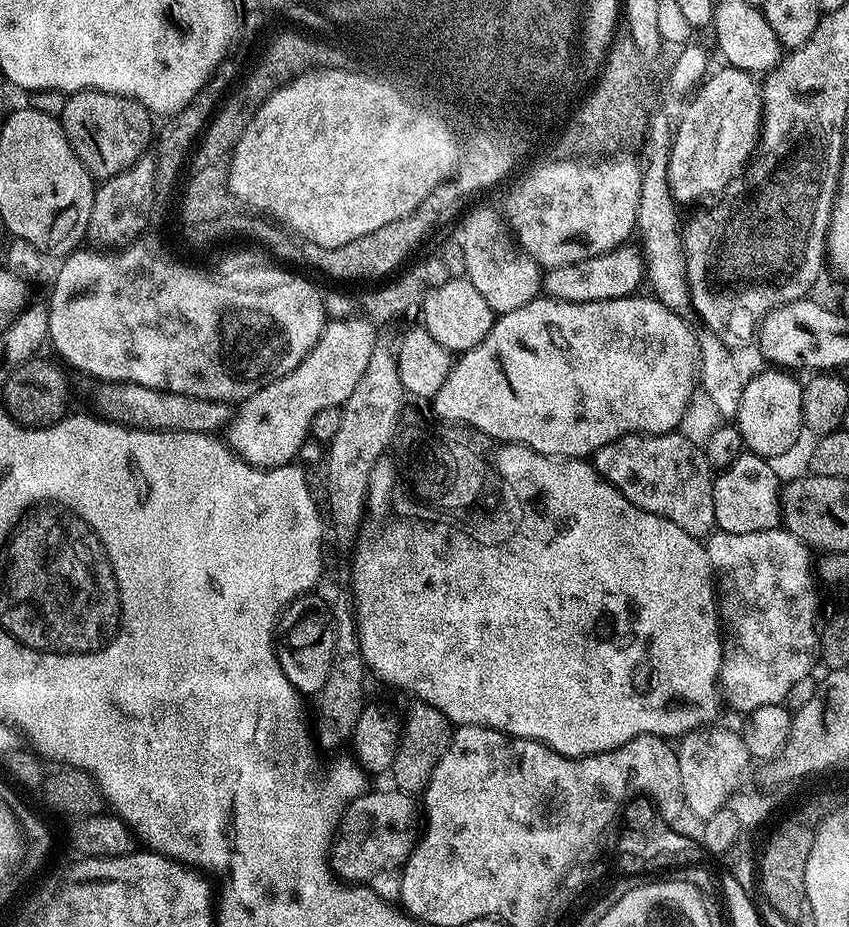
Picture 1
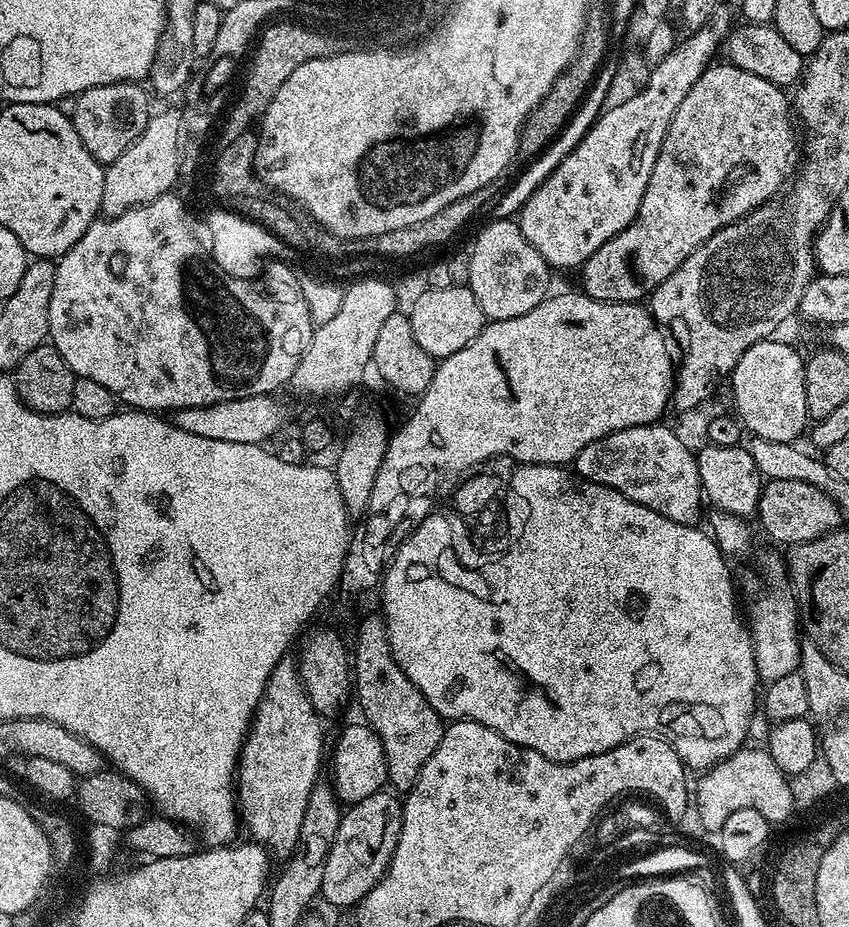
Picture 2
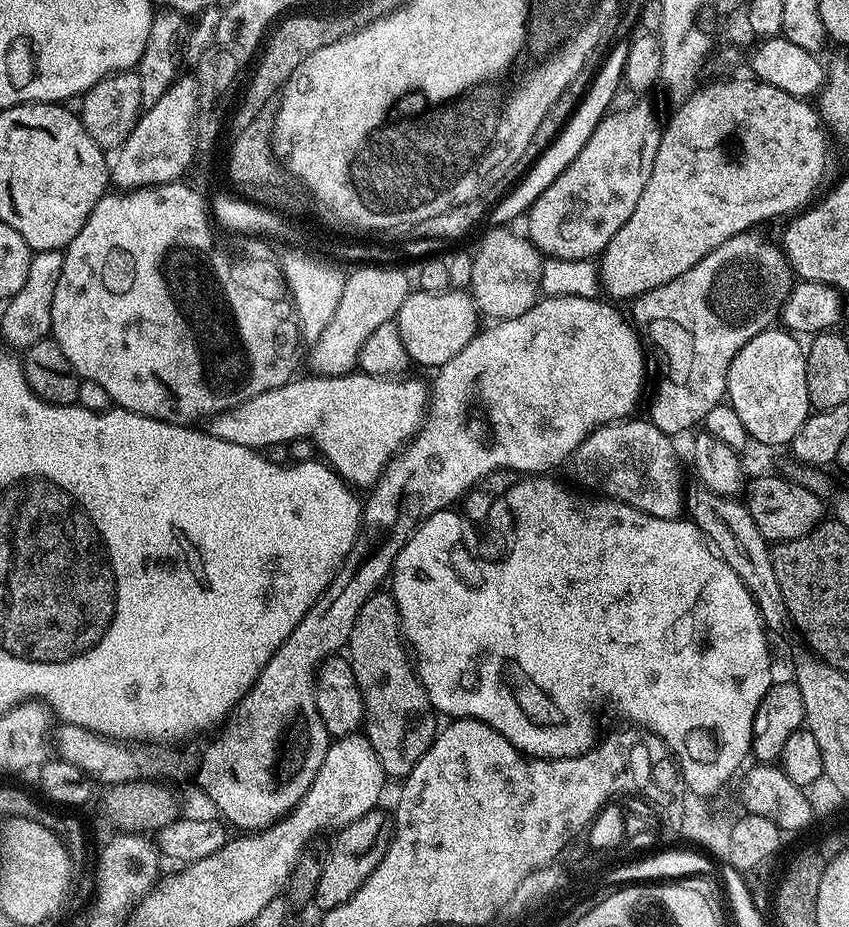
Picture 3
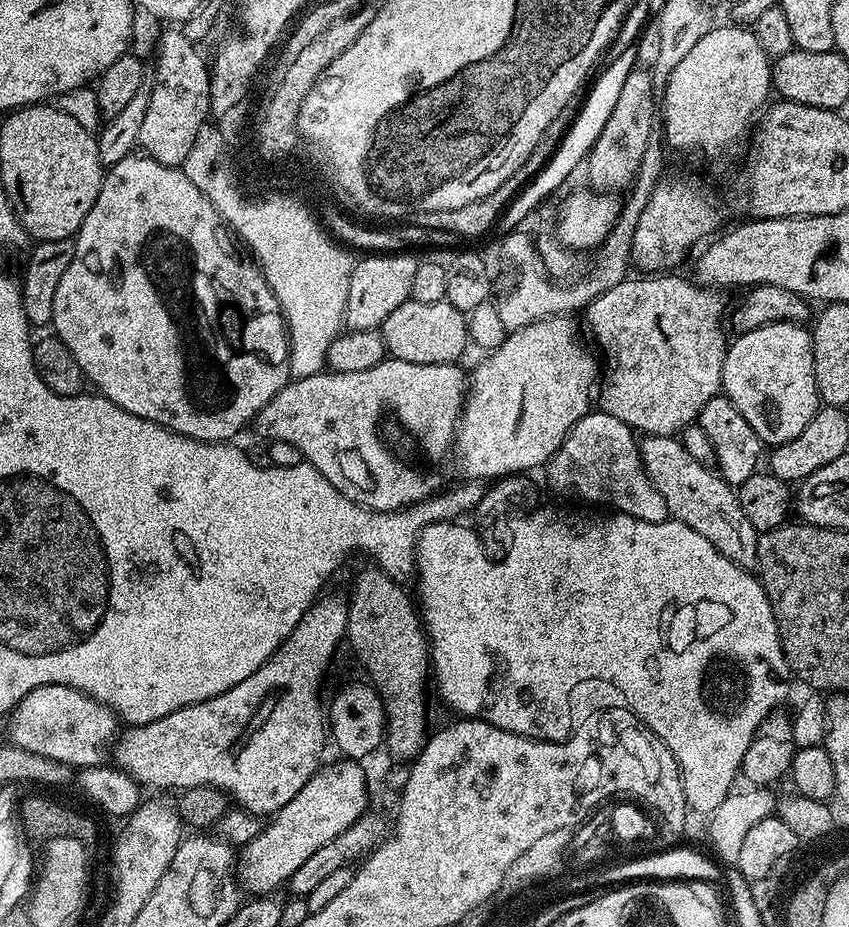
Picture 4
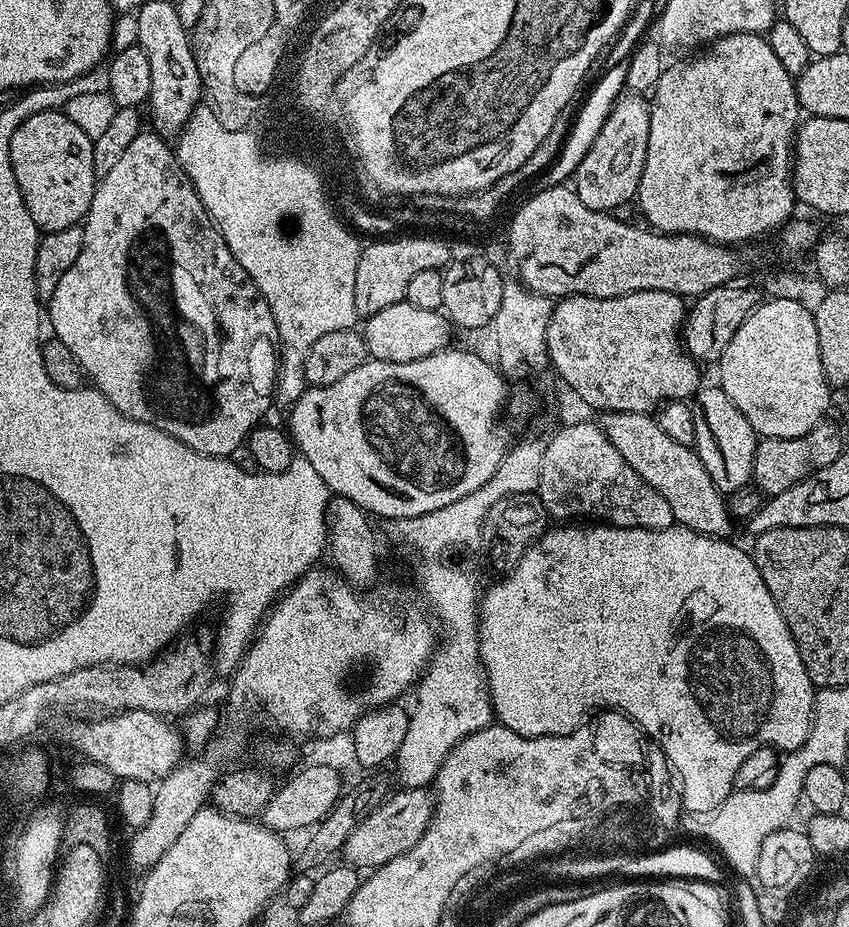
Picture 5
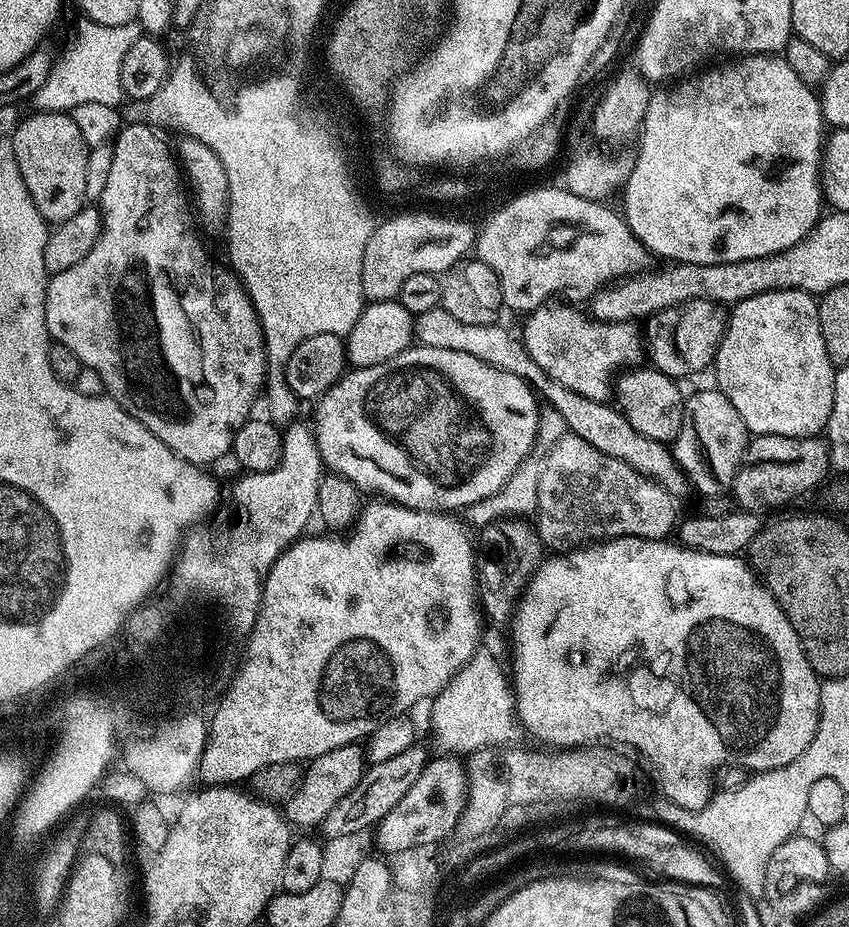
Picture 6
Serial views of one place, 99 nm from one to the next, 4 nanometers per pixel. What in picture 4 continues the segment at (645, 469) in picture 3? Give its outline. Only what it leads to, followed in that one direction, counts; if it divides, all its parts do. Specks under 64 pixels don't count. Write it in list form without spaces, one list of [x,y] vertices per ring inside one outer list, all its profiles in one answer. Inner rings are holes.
[[[589,410],[584,417],[579,420],[571,430],[566,434],[566,438],[562,442],[562,446],[558,446],[558,450],[548,459],[546,465],[546,471],[548,471],[548,484],[556,492],[561,492],[564,496],[573,496],[576,500],[585,500],[588,504],[608,504],[612,503],[611,506],[615,511],[625,512],[627,516],[633,516],[638,518],[642,522],[662,522],[663,520],[669,519],[668,511],[666,510],[666,502],[662,499],[662,494],[658,494],[658,490],[654,490],[654,486],[650,482],[650,478],[646,474],[646,470],[642,466],[642,458],[640,457],[640,446],[638,443],[637,433],[629,426],[626,422],[618,422],[618,418],[614,418],[610,414],[599,410]]]

